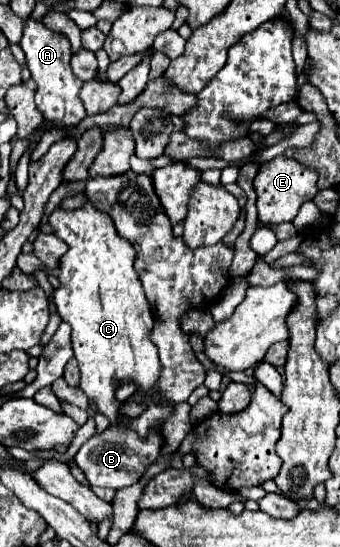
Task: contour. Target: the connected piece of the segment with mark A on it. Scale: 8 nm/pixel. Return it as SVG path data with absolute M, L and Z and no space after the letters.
M25 19L25 29L21 37L21 49L27 57L27 69L31 71L31 77L37 81L37 93L35 93L35 103L37 109L43 111L47 123L53 123L57 127L65 125L77 125L87 113L83 107L83 101L79 99L79 91L83 87L83 81L77 79L77 75L71 71L71 43L69 39L59 33L49 29L43 19Z

